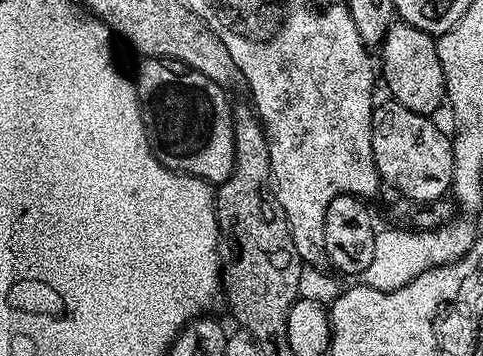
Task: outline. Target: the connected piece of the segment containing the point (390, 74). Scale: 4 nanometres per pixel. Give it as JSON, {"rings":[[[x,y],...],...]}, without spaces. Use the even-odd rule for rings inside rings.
{"rings":[[[396,20],[384,33],[384,41],[379,43],[379,50],[378,70],[382,75],[383,85],[385,82],[392,93],[389,94],[391,101],[402,104],[402,108],[410,108],[410,112],[429,116],[435,115],[434,112],[440,105],[445,105],[442,64],[438,60],[438,48],[433,35]]]}

